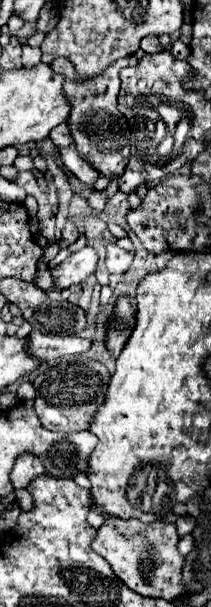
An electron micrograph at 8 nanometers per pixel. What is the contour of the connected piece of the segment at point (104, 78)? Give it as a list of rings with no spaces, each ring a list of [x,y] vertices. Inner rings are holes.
[[[59,56],[53,60],[53,70],[65,74],[65,96],[71,102],[71,116],[67,120],[71,128],[71,136],[75,138],[77,152],[85,162],[89,162],[101,174],[117,174],[121,176],[127,162],[129,162],[129,126],[125,116],[117,110],[117,94],[119,94],[119,70],[123,66],[135,66],[135,56],[125,56],[115,60],[105,72],[81,82],[77,78],[77,70],[73,62]]]

